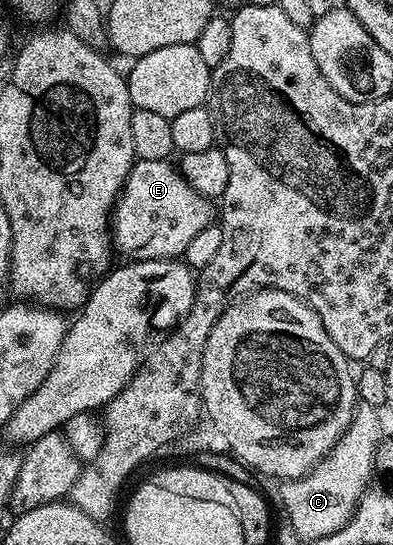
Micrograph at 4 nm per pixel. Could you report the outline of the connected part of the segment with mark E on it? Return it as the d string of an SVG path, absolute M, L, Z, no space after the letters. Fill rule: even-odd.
M135 161L126 177L112 215L112 242L127 259L177 259L215 221L215 203L177 165L170 165L169 161Z

